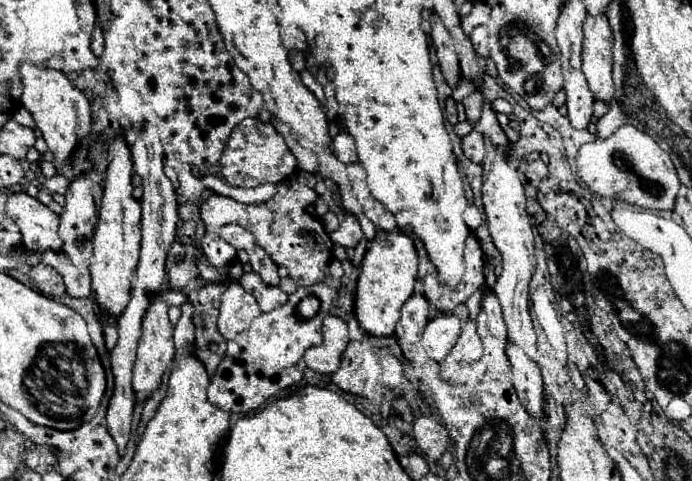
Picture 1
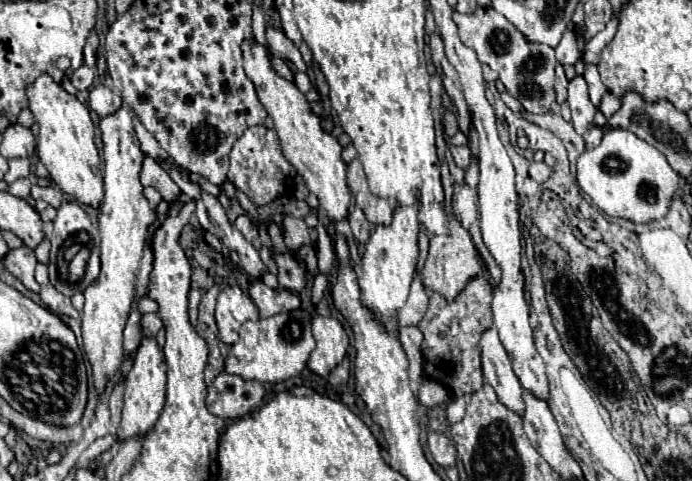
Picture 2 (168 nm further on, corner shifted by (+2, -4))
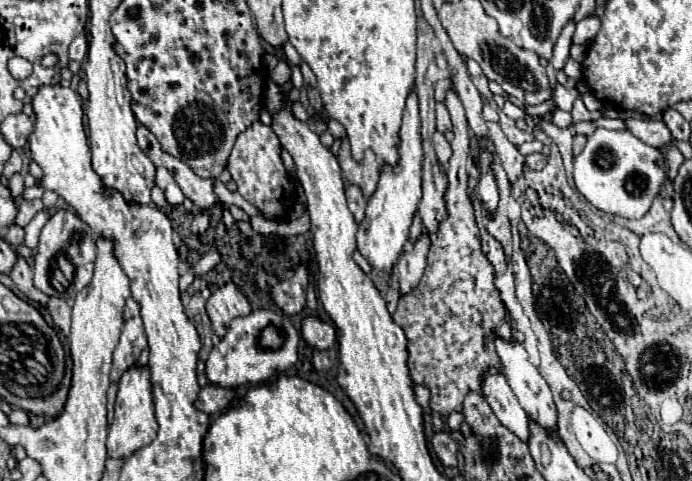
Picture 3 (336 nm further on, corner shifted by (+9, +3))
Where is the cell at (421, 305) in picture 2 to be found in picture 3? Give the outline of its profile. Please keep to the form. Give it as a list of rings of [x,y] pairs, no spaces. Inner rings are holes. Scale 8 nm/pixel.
[[[422,233],[414,243],[410,253],[402,253],[396,265],[396,277],[400,283],[400,295],[408,295],[412,289],[418,287],[420,277],[426,269],[426,255],[430,247],[430,237]]]

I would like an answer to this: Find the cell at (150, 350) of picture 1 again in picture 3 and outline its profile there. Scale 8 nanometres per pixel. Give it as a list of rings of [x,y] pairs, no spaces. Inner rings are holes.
[[[132,365],[124,371],[118,383],[116,407],[114,407],[114,421],[108,431],[108,455],[110,457],[130,457],[138,447],[150,443],[158,431],[158,423],[154,417],[154,399],[152,399],[152,383],[150,383],[150,367]]]

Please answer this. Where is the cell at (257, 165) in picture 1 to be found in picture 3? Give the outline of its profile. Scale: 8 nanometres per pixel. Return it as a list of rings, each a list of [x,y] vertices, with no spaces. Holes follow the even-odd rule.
[[[254,121],[246,131],[242,131],[238,135],[230,161],[228,161],[228,171],[232,173],[232,179],[238,185],[238,193],[246,201],[256,205],[260,209],[260,213],[268,219],[284,217],[294,199],[292,185],[288,181],[284,163],[280,159],[280,151],[282,151],[282,147],[280,147],[276,133],[262,121]]]

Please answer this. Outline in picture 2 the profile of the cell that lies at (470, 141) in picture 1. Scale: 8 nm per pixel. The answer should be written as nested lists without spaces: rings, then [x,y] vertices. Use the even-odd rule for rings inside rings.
[[[451,144],[451,154],[453,154],[453,160],[455,160],[455,164],[457,164],[459,168],[465,170],[465,168],[469,166],[469,160],[471,160],[471,150],[469,150],[469,146],[457,148],[457,146]]]

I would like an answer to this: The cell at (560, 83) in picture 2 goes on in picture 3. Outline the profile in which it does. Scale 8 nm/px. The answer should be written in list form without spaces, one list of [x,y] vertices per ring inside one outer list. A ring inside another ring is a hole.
[[[570,19],[570,21],[564,25],[564,29],[562,29],[562,33],[560,33],[560,37],[558,37],[556,45],[554,45],[552,67],[554,67],[556,71],[560,71],[560,69],[564,67],[564,63],[566,63],[566,59],[568,59],[568,51],[570,51],[570,45],[572,45],[574,29],[576,29],[576,23],[574,23],[574,19]]]

